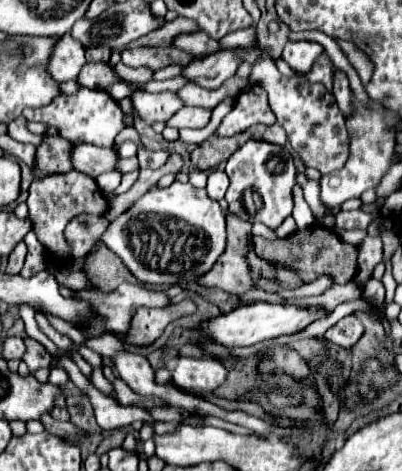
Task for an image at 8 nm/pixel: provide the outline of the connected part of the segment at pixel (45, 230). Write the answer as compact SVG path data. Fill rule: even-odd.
M71 170L67 174L51 174L45 178L33 178L27 206L29 206L29 220L33 222L33 232L37 234L39 242L45 244L45 248L53 254L55 262L69 258L69 246L65 242L63 230L73 216L81 212L91 212L91 214L107 212L107 200L101 194L97 182L77 170Z

